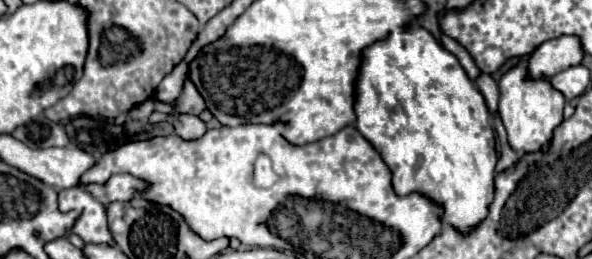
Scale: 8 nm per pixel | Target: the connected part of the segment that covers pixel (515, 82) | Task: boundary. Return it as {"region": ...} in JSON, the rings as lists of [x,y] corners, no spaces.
{"region":[[[521,58],[519,66],[511,68],[499,82],[499,116],[507,130],[509,146],[515,152],[537,152],[545,148],[551,138],[553,130],[563,122],[563,106],[565,96],[557,92],[549,80],[525,80],[527,74],[527,58]]]}

